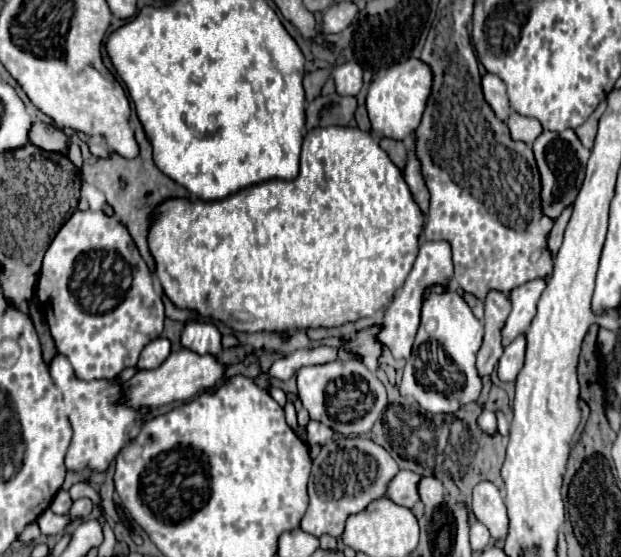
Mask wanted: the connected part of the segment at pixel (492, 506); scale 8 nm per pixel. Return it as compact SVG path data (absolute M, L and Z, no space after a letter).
M482 481L474 487L472 513L476 515L478 521L482 521L490 529L490 533L496 541L506 539L506 533L508 533L506 505L494 483Z

